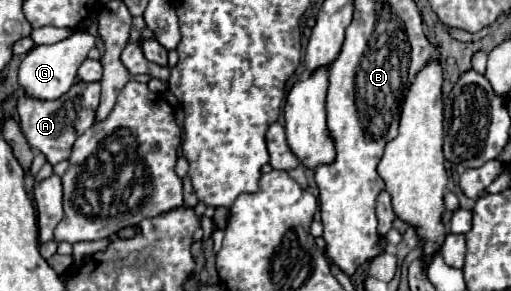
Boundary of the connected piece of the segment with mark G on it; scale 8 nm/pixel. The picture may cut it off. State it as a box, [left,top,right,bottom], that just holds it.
[19,32,95,100]

